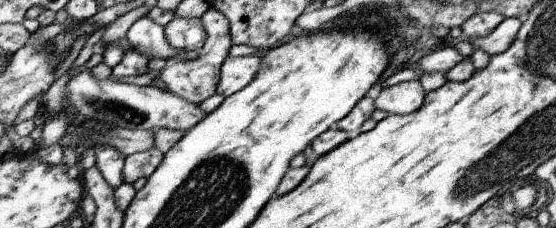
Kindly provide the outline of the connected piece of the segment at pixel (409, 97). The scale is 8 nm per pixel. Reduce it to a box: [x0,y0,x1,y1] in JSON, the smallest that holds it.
[374,81,425,115]

